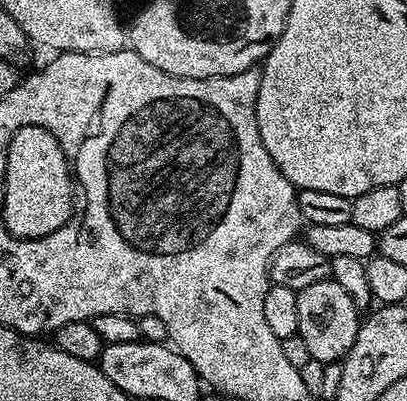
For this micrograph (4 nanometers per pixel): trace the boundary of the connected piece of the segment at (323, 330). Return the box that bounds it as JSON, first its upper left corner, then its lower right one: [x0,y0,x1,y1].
[296,278,360,364]

